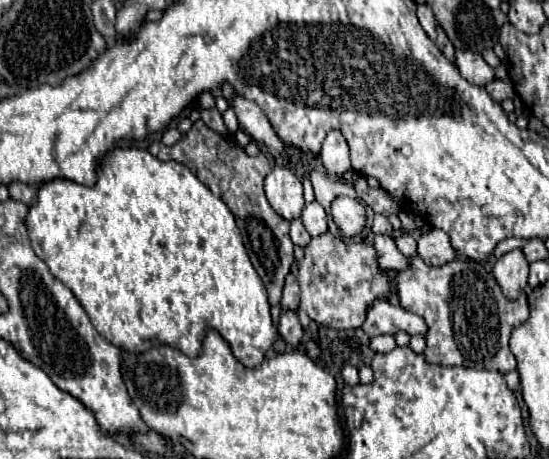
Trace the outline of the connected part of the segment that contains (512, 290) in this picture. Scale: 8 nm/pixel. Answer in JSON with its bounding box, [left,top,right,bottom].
[493,249,529,299]

